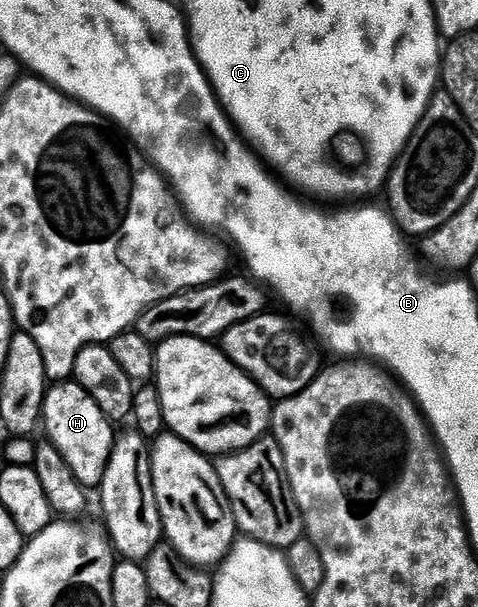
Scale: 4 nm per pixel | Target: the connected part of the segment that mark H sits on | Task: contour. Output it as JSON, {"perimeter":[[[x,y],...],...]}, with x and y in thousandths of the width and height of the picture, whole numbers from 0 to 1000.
{"perimeter":[[[117,629],[98,641],[88,705],[100,710],[98,723],[130,748],[130,755],[138,755],[138,768],[155,774],[155,787],[163,787],[178,806],[192,807],[215,797],[234,753],[234,735],[247,718],[234,713],[236,695],[172,634],[161,629]]]}

